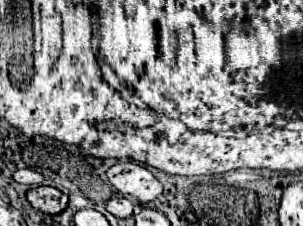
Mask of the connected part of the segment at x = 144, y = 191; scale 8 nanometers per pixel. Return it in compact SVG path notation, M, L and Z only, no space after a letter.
M116 163L106 171L110 183L124 195L136 197L140 203L154 201L162 195L162 183L138 163Z

